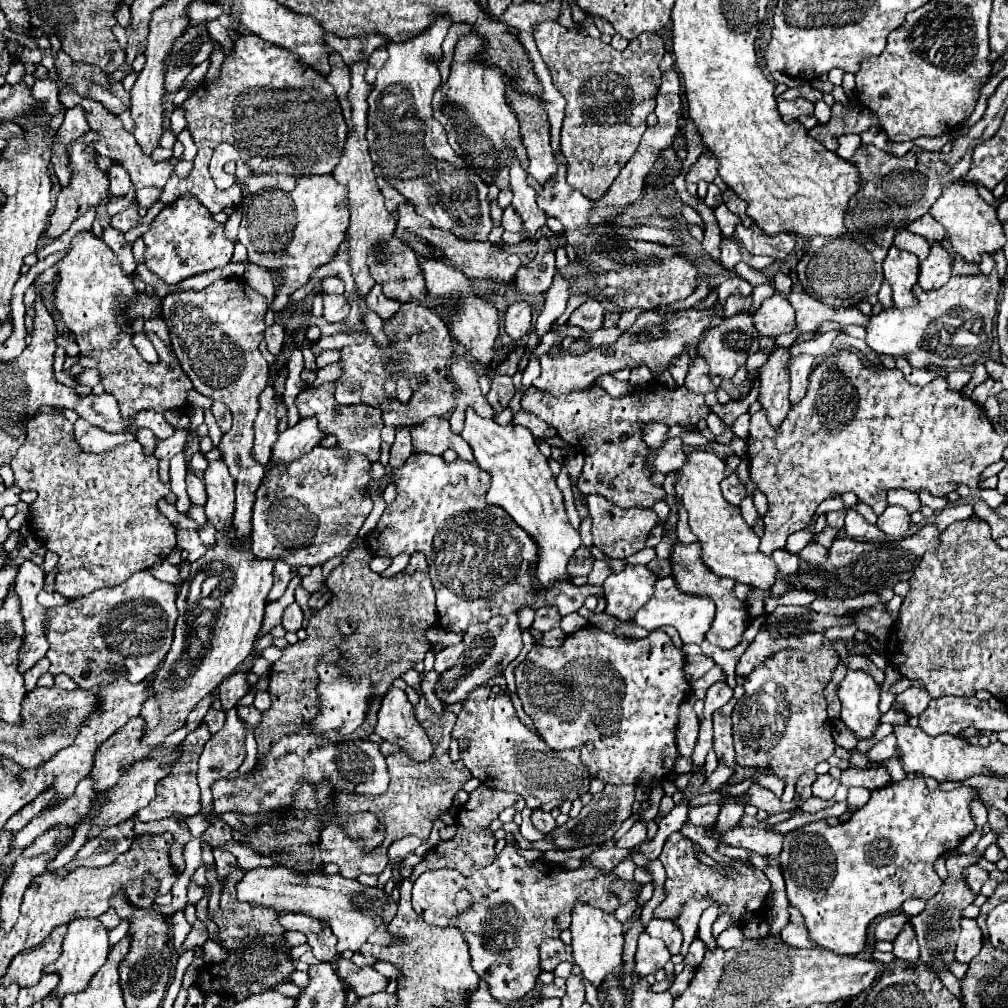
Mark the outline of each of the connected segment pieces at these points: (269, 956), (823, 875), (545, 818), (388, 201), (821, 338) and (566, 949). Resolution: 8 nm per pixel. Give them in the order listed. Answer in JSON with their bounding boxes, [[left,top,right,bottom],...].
[[199,870,295,1000],[777,778,977,956],[531,808,555,834],[381,184,405,212],[791,330,839,357],[541,938,573,972]]

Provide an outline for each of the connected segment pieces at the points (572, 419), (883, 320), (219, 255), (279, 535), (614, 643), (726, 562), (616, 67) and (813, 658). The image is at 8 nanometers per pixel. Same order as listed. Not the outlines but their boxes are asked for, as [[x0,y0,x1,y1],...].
[[521,382,711,508],[867,270,1003,370],[143,198,233,286],[251,446,373,566],[515,626,691,786],[675,448,777,588],[533,20,665,200],[731,648,835,802]]

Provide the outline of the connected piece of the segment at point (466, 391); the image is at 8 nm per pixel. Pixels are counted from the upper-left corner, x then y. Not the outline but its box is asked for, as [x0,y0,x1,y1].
[449,356,495,434]

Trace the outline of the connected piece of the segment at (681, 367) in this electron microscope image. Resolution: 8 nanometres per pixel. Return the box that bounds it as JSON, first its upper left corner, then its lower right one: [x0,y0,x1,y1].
[671,354,688,386]

